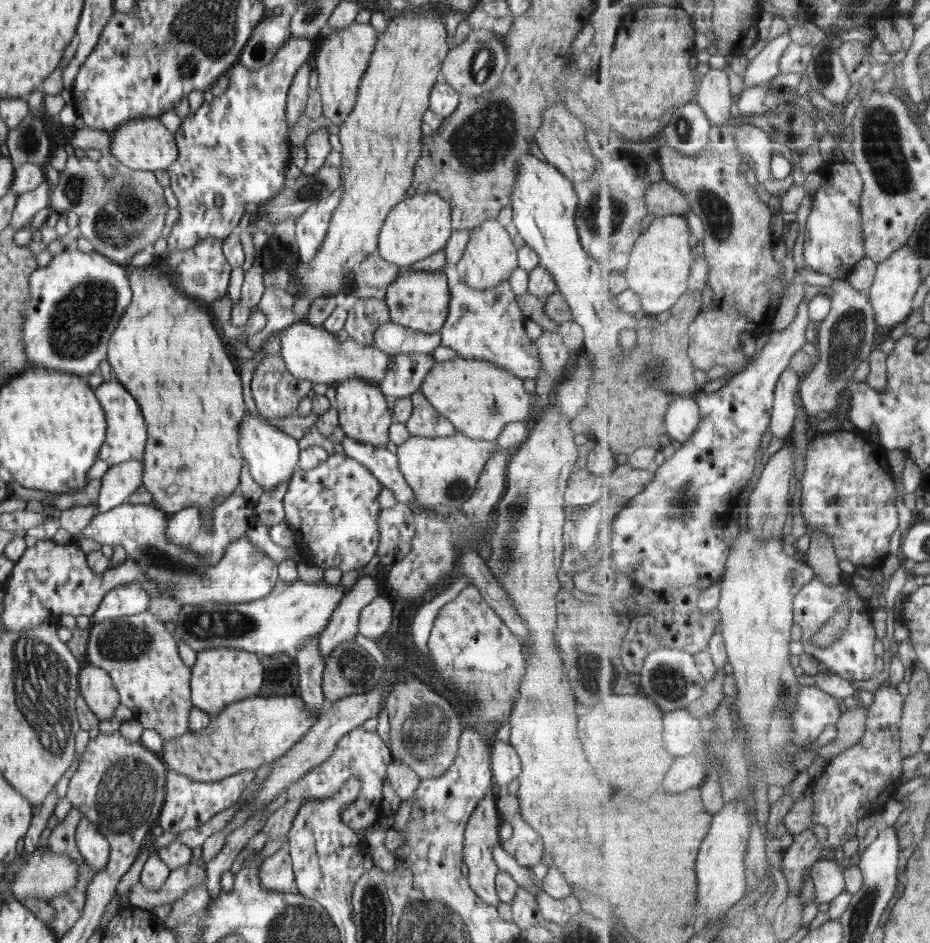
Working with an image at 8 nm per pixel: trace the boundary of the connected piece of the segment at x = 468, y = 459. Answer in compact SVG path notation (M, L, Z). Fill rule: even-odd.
M460 432L452 436L410 436L397 446L400 472L412 488L416 500L430 506L462 506L476 488L480 473L496 451L495 441L468 438Z

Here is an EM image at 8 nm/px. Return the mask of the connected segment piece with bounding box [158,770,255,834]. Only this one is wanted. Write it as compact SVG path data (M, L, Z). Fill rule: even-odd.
M167 771L166 800L163 804L158 824L164 832L179 833L180 831L200 827L214 815L233 806L255 778L255 771L242 771L216 782L200 782L188 778L176 771Z

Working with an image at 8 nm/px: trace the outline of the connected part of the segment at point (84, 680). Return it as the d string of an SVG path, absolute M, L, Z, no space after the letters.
M94 666L80 671L79 694L100 722L112 719L116 707L121 704L111 676Z

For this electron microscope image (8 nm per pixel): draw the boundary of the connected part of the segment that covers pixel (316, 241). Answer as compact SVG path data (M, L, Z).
M343 178L342 184L335 192L330 193L326 198L321 198L320 202L309 206L299 217L295 218L295 236L298 245L296 255L300 257L300 262L310 262L316 257L326 239L332 212L339 206L342 192Z

